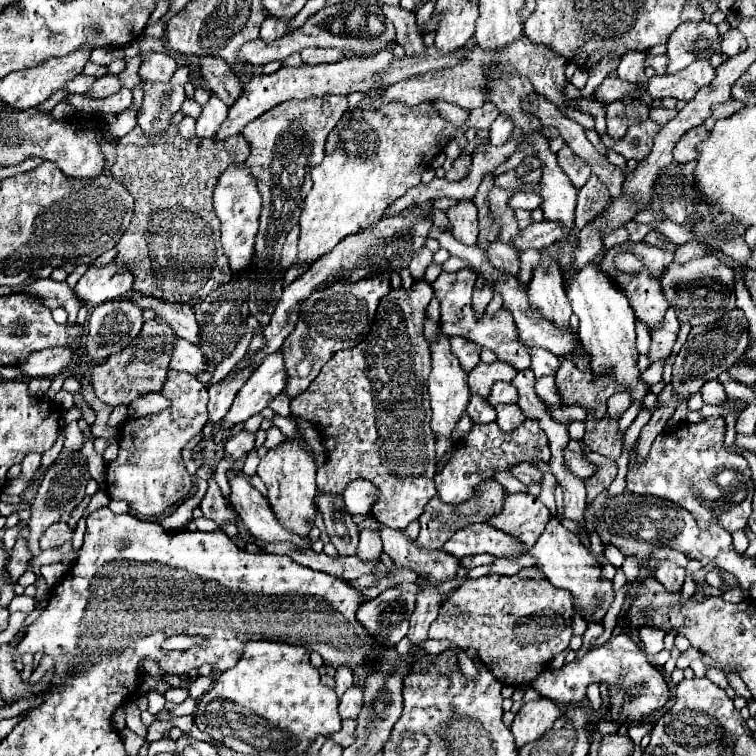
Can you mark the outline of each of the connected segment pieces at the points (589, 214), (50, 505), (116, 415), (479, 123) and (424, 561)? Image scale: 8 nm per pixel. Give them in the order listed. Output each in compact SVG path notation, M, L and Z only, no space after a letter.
M592 174L588 182L578 190L578 206L575 209L576 234L582 230L584 224L590 222L590 218L596 218L598 212L602 212L610 200L612 196L608 186Z
M62 450L60 456L56 458L56 462L44 474L44 478L40 482L40 488L38 488L38 494L32 502L32 516L26 522L26 528L28 528L28 538L26 540L28 540L28 550L30 550L32 556L38 556L42 552L40 550L40 536L48 530L48 526L58 522L62 512L70 510L70 506L76 504L76 498L86 496L84 490L86 490L88 480L90 480L90 472L88 472L84 456L80 452L74 452L74 450Z
M114 406L108 424L110 424L112 428L118 428L118 424L122 424L122 422L126 420L126 412L128 412L128 406Z
M486 102L482 107L469 112L469 118L464 126L466 128L473 127L476 130L487 130L498 115L499 111L496 106L491 102Z
M380 526L380 538L384 542L384 552L400 566L412 568L416 574L432 576L440 582L456 576L458 560L442 550L420 548L416 540L408 538L404 530L396 530L390 526Z

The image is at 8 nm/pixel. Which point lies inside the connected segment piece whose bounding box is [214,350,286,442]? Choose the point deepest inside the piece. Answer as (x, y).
(268, 379)

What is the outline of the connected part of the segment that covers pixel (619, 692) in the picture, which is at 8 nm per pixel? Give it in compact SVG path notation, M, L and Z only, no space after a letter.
M620 634L610 638L604 646L590 650L584 658L574 660L560 670L552 672L546 670L532 686L544 696L558 704L580 704L586 698L586 688L592 682L608 682L610 684L610 696L612 696L612 720L614 722L640 722L660 710L668 700L668 686L662 678L662 674L648 662L648 656L638 648L636 642L632 642L630 636Z

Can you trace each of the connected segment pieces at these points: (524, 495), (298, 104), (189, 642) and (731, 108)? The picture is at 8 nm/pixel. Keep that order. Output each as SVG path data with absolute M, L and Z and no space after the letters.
M516 492L508 494L504 510L494 520L490 518L490 524L520 538L522 550L526 552L526 548L532 546L532 542L536 542L540 536L540 530L546 528L550 518L552 512L546 504L542 504L538 498L532 498L528 492Z
M324 96L282 102L274 110L268 110L260 118L252 120L242 132L244 136L248 136L252 148L246 164L258 180L258 190L262 196L260 230L256 236L256 272L250 286L250 314L254 314L262 326L268 324L268 318L272 316L272 306L276 306L276 298L280 298L282 290L282 272L278 264L282 244L292 226L298 224L298 216L304 208L304 198L312 188L310 172L324 158L326 138L346 110L346 96Z
M178 634L178 636L170 636L170 638L164 642L164 646L166 646L168 650L188 650L190 646L194 646L194 644L198 644L198 642L202 642L200 636L182 636L182 634Z
M728 100L728 102L722 102L722 104L712 106L712 114L710 114L710 118L706 118L706 122L704 122L706 130L710 132L716 120L720 120L720 118L728 118L728 116L732 116L734 112L738 112L740 108L744 108L744 104L740 104L740 102L736 102L736 100Z

